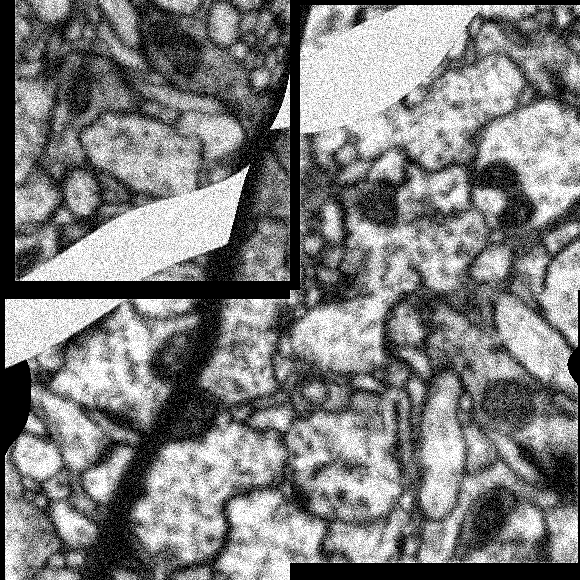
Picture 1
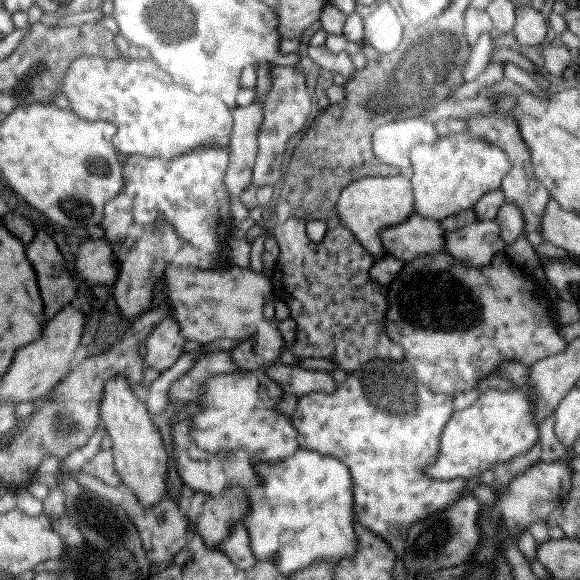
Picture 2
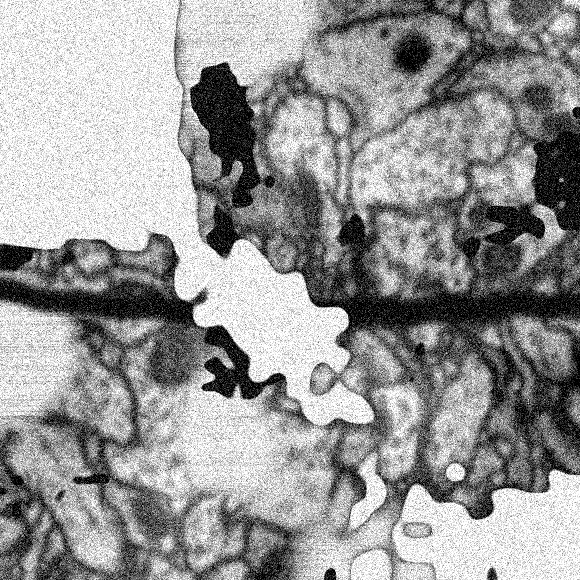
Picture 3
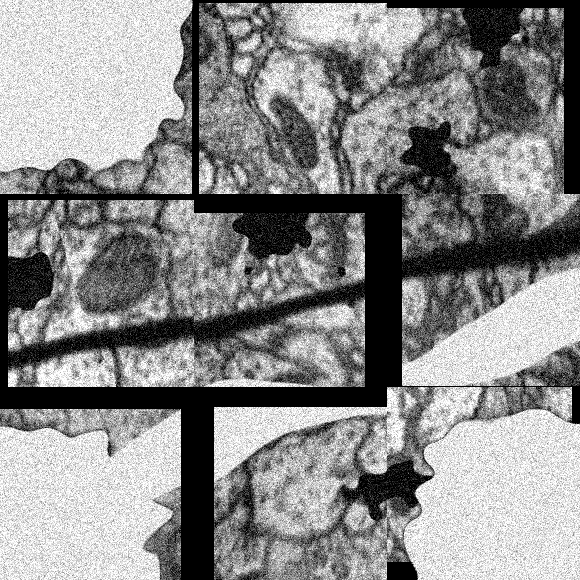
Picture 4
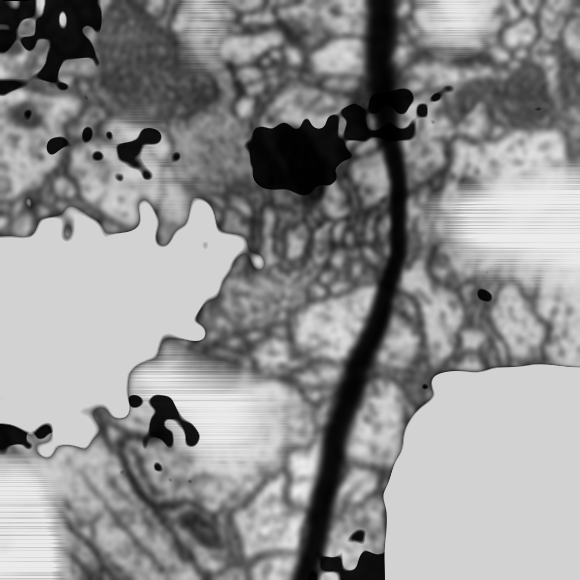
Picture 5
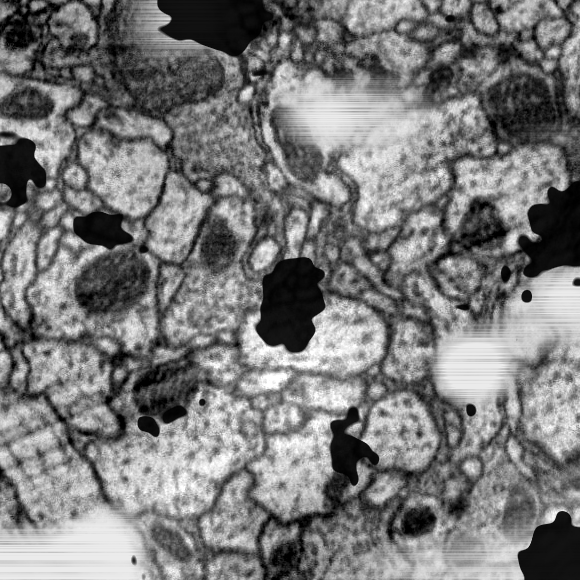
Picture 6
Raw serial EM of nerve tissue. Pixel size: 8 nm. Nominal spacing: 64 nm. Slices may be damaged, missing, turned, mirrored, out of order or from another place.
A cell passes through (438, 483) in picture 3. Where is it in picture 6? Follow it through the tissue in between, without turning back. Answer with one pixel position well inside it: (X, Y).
(483, 412)

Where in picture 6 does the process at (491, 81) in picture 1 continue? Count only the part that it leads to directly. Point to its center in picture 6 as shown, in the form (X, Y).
(405, 163)

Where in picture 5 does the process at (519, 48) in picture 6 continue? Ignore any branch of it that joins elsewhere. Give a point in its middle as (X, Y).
(498, 55)

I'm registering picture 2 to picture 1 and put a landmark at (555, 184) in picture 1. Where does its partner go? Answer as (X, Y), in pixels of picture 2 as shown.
(34, 171)

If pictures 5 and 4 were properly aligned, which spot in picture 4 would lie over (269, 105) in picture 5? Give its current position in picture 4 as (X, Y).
(259, 62)

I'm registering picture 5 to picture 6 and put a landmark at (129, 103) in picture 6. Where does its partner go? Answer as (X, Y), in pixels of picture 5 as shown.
(121, 113)

